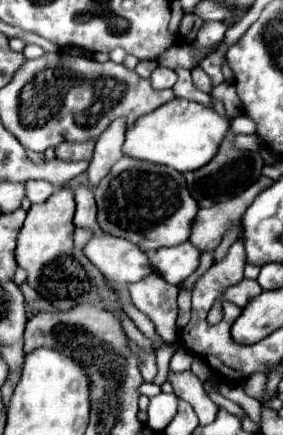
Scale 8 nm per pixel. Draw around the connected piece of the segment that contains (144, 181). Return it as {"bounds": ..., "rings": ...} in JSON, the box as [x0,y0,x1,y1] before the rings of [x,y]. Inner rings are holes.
{"bounds":[94,156,198,252],"rings":[[[122,156],[110,174],[94,190],[98,202],[98,224],[112,236],[126,238],[146,252],[154,252],[162,246],[176,246],[190,238],[192,222],[198,214],[198,204],[188,190],[184,174],[146,160],[134,160]]]}

